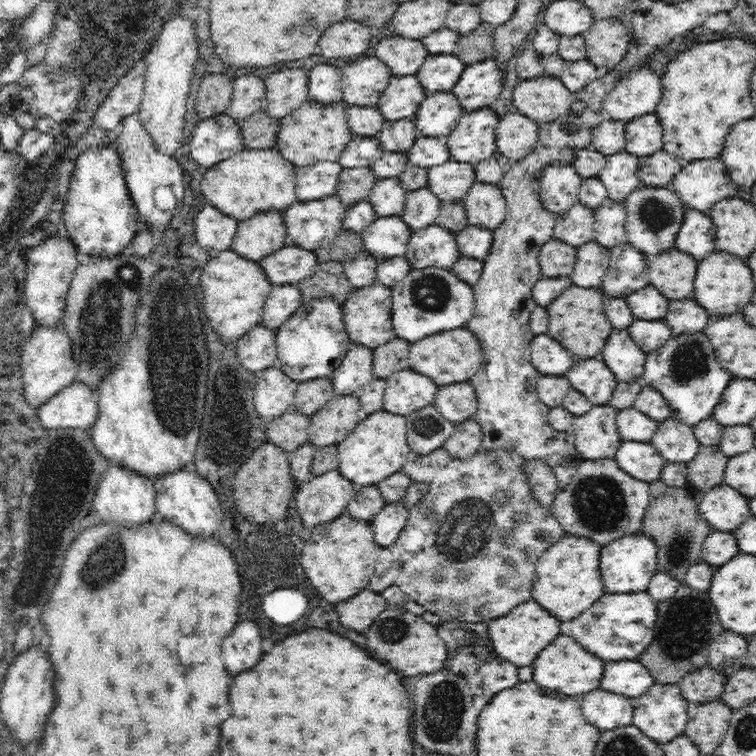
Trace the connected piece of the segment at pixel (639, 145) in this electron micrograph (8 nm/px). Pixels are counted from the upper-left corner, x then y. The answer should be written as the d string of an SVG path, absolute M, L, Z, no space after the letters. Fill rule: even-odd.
M655 113L626 123L625 149L635 157L648 157L663 148L663 129Z

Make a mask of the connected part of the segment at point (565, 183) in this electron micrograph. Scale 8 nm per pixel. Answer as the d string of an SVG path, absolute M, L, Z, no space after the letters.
M552 164L542 172L541 177L537 178L537 182L540 182L540 192L538 194L540 202L550 212L557 215L565 213L574 203L579 202L579 191L582 181L573 164Z

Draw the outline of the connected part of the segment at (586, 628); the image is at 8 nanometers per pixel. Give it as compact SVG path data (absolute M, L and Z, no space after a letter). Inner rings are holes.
M648 592L642 594L604 594L590 610L570 620L570 634L586 650L600 656L604 662L635 661L654 640L656 602Z

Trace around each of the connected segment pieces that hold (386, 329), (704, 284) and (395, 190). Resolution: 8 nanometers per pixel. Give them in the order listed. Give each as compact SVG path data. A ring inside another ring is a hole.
M378 282L362 288L354 288L342 304L342 320L346 325L350 342L371 349L386 344L396 338L392 322L392 295L391 287Z
M711 252L698 264L698 272L694 279L694 298L702 308L710 314L721 317L740 312L750 300L754 292L754 278L746 264L746 260L730 254L730 252Z
M399 177L381 178L375 182L369 201L377 217L402 216L405 194Z

